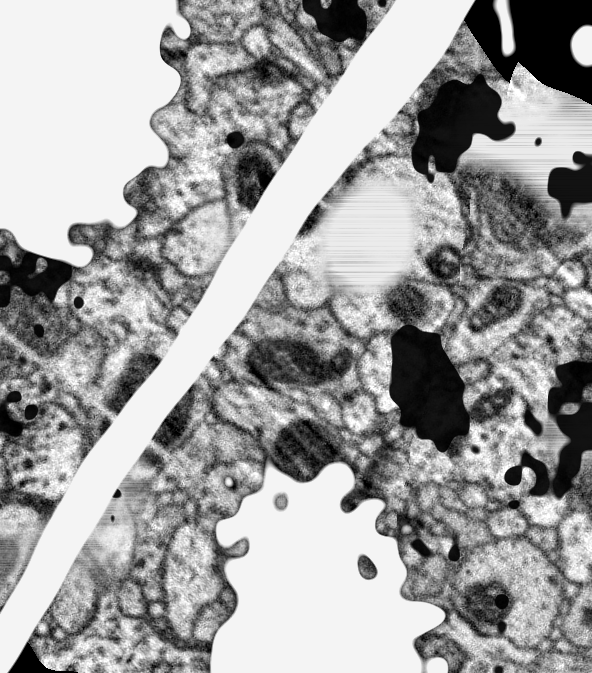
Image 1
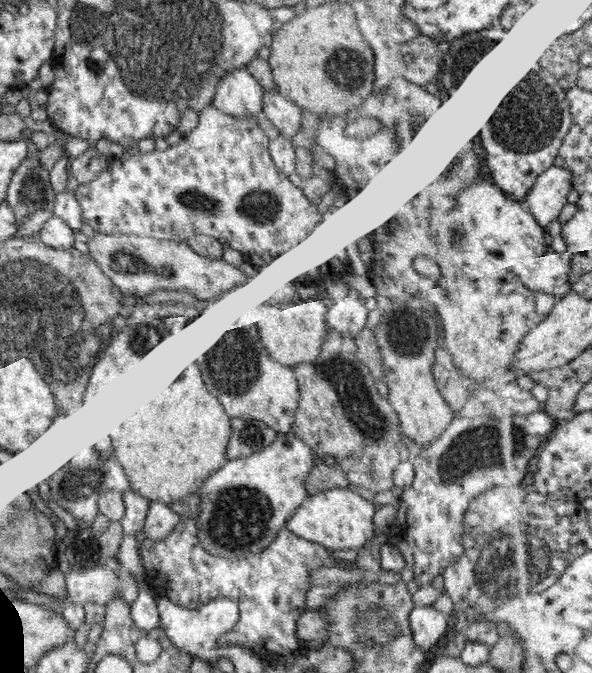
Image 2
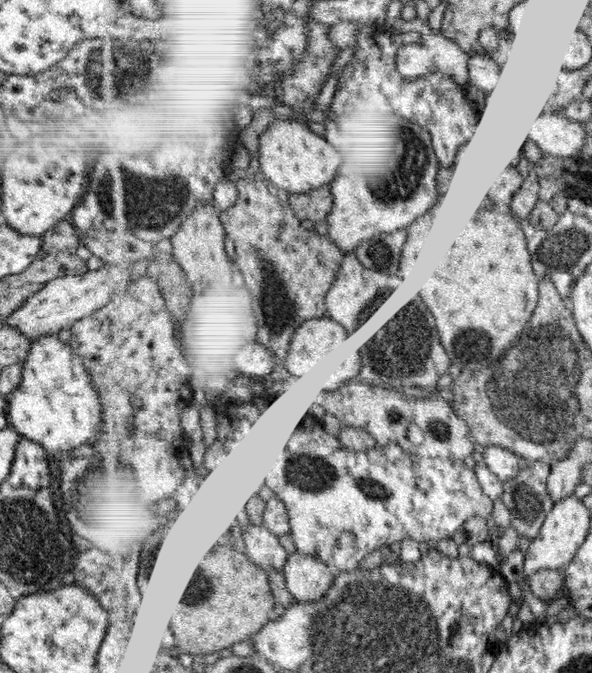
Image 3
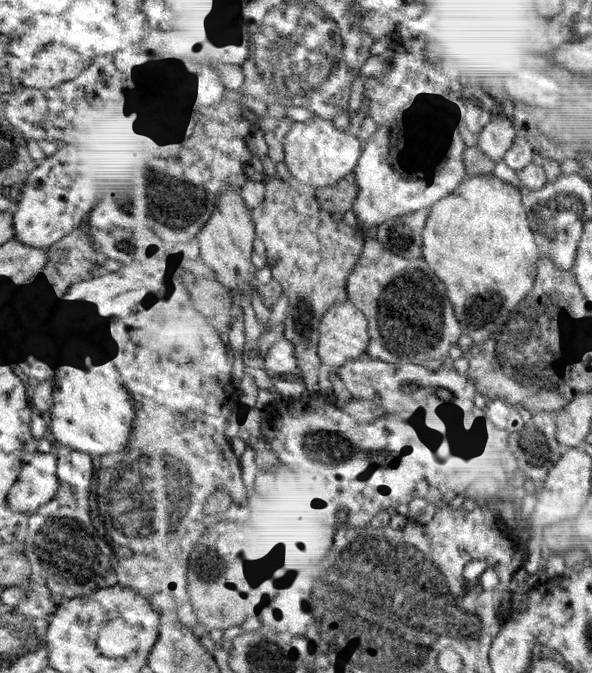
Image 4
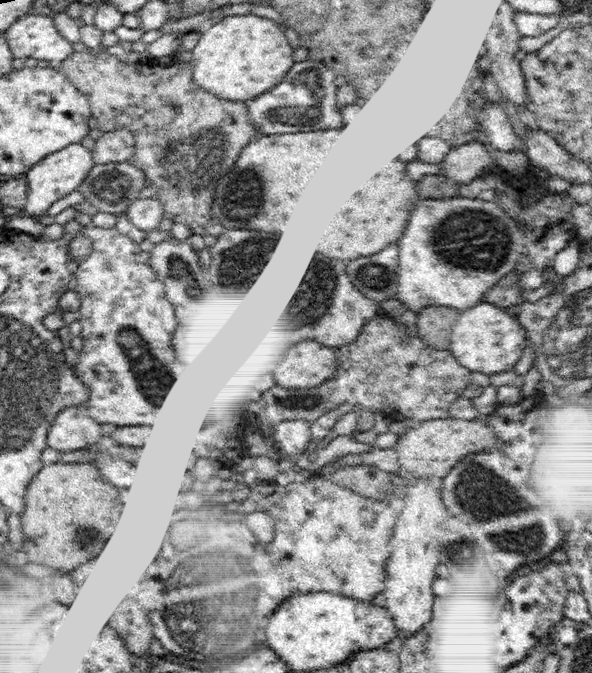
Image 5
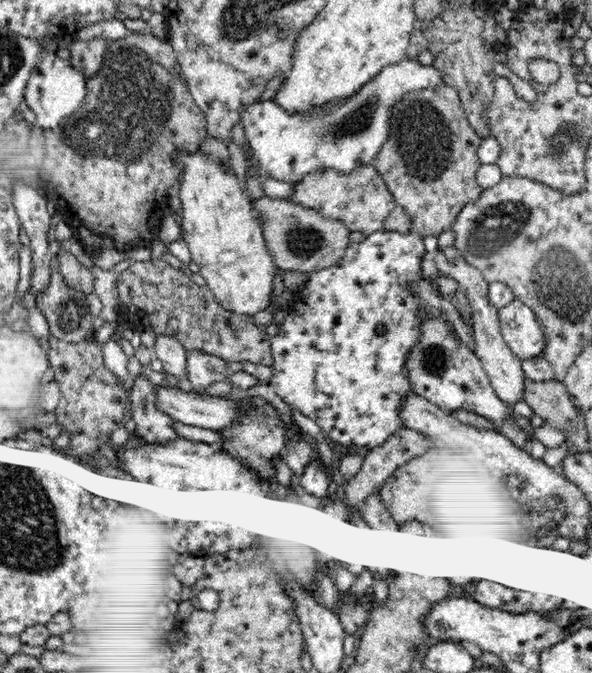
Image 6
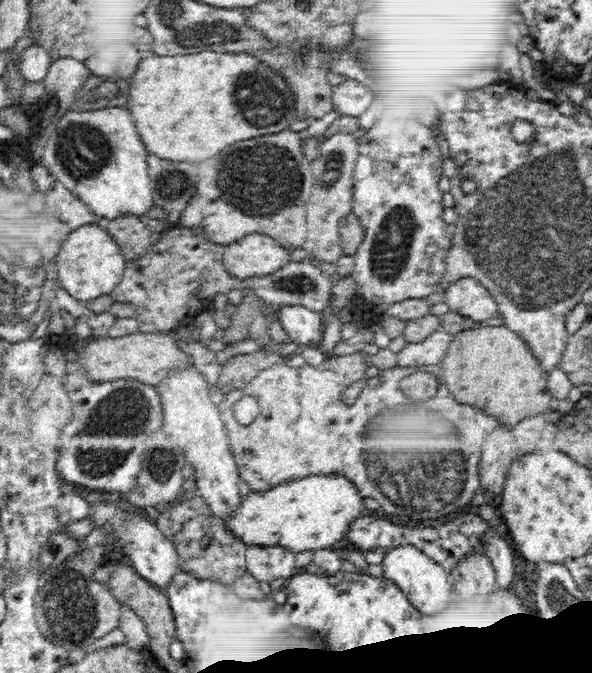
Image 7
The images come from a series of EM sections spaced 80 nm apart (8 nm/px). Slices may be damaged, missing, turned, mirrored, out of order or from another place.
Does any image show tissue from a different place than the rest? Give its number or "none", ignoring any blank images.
6

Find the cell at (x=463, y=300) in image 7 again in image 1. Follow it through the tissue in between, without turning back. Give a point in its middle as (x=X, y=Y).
(x=546, y=503)

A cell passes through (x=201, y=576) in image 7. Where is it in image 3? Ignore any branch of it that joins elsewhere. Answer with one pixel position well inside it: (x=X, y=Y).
(x=58, y=258)

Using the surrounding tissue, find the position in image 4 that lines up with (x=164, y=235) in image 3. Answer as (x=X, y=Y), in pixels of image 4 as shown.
(x=188, y=236)

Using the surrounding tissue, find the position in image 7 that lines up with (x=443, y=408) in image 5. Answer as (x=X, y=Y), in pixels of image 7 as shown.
(x=144, y=321)

